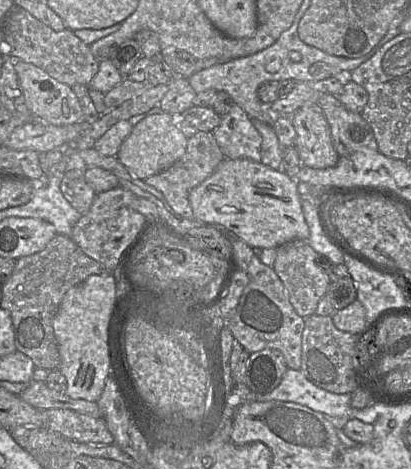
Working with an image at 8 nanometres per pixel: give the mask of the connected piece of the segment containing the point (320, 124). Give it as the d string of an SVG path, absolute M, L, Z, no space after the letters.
M305 104L290 118L296 131L295 147L303 165L316 169L335 166L339 155L333 146L330 127L321 107L318 104Z

